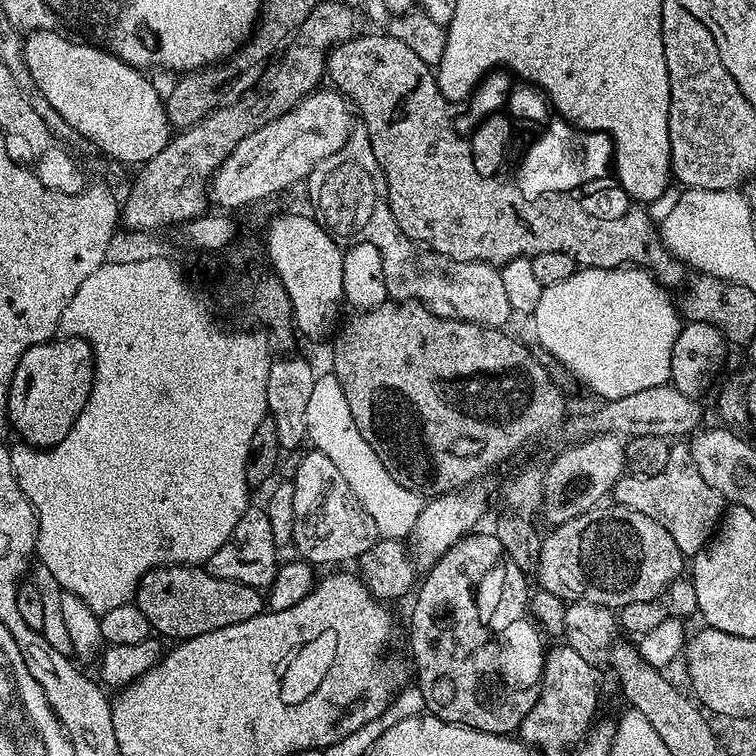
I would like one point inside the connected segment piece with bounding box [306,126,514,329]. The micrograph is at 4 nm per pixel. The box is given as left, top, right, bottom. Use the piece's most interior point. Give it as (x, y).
(349, 190)

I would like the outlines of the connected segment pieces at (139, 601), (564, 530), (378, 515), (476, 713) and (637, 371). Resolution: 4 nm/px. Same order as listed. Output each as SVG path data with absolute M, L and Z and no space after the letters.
M166 564L163 568L152 568L146 573L136 588L134 597L136 607L146 614L148 627L153 633L161 632L169 636L172 642L192 640L202 634L210 634L210 630L218 630L226 626L234 626L238 622L246 622L265 611L266 600L261 589L251 588L242 582L230 582L212 575L200 566L186 564Z
M597 506L588 513L565 524L557 524L552 533L540 542L540 557L534 569L534 577L543 591L554 594L565 602L584 601L600 604L604 608L619 610L634 602L650 602L658 598L675 580L681 579L686 568L686 557L674 546L674 538L646 514L638 514L629 508Z
M317 375L314 391L310 393L310 407L306 410L306 426L311 447L326 454L326 458L330 458L334 466L338 466L338 471L342 478L346 478L350 490L354 490L354 498L362 502L362 510L366 510L366 514L374 518L376 531L383 539L404 540L411 537L414 522L418 522L418 514L425 506L425 497L402 486L396 477L390 474L390 470L386 470L380 455L358 430L342 386L335 375L327 375Z
M479 532L460 537L460 541L450 546L427 571L425 576L428 577L419 581L420 593L412 604L412 637L408 644L416 663L414 684L420 689L424 707L431 715L451 724L503 736L519 729L522 718L530 714L538 698L546 644L540 641L542 636L537 625L528 618L512 620L508 628L488 628L504 600L510 561L495 534Z
M635 266L622 268L580 268L566 282L558 282L558 286L550 286L543 289L538 306L534 313L536 319L536 336L540 344L560 364L565 364L582 383L588 388L593 388L600 400L607 402L624 398L626 395L635 394L640 390L647 390L651 387L662 387L670 380L670 354L674 350L674 342L678 338L682 327L682 316L678 311L674 300L668 297L669 289L658 283L657 277L651 271Z

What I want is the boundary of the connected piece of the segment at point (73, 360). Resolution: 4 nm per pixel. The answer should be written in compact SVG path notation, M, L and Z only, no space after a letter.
M65 335L30 346L30 350L22 354L18 370L14 370L14 378L8 387L8 423L11 431L16 431L23 443L37 450L47 450L62 442L62 438L70 434L78 414L82 414L86 398L90 398L95 369L92 347L78 336Z

